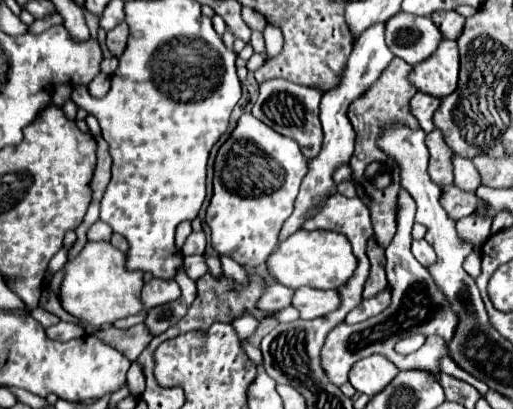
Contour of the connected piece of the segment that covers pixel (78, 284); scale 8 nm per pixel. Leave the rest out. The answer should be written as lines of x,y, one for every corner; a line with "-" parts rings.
87,242
85,248
65,264
65,278
59,288
61,306
81,322
85,322
85,332
97,332
103,324
113,324
115,320
133,316
141,312
141,288
143,288
143,272
129,272
125,268
125,254
115,250
109,242

